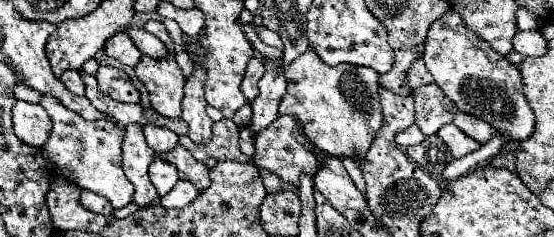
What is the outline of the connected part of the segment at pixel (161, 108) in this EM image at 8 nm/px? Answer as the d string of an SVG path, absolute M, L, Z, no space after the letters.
M142 55L136 69L136 77L144 83L150 93L150 107L170 119L180 117L184 75L174 57L148 57Z

